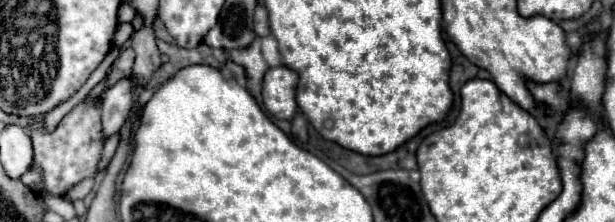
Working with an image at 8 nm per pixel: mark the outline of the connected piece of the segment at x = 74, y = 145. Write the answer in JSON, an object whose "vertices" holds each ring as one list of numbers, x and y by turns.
{"vertices":[[83,100,79,102,59,124,55,130,45,128,43,116,37,116,27,126,27,134,33,142,33,164,41,172,43,190,41,194,63,196,71,186,79,184,85,178,93,178,99,168,99,160,103,154,103,124,101,124,101,102]]}

